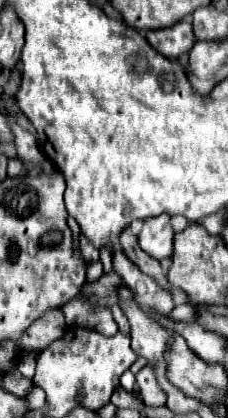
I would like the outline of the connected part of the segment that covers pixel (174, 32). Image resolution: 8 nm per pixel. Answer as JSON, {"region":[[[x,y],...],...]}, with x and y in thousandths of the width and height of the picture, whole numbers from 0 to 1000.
{"region":[[[781,50],[754,65],[649,74],[640,93],[684,122],[728,132],[737,141],[781,141],[798,127],[833,122],[842,108],[860,103],[842,55],[825,50]]]}

